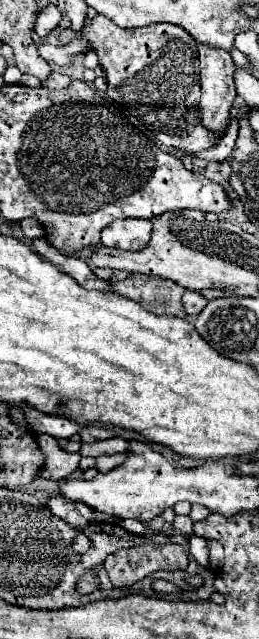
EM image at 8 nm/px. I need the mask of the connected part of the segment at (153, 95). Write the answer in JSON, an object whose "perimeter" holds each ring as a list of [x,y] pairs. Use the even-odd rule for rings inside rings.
{"perimeter":[[[106,16],[86,18],[80,32],[60,30],[60,46],[72,40],[84,40],[88,50],[98,54],[100,66],[108,80],[108,98],[126,106],[164,148],[182,148],[190,154],[212,148],[218,138],[204,130],[196,102],[200,100],[200,78],[196,74],[198,48],[196,40],[176,24],[156,22],[142,28],[120,28]]]}

